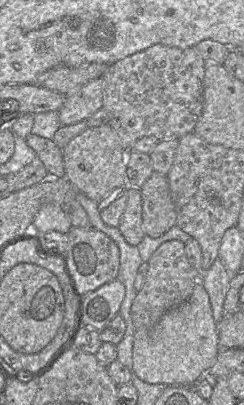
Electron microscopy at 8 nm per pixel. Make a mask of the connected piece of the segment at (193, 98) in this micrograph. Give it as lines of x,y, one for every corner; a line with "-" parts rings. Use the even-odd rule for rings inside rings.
153,45
109,65
103,74
103,109
109,113
110,127
118,134
126,151
133,149
134,143
145,136
159,141
179,139
193,132
203,109
203,88
206,61
195,46
191,48

